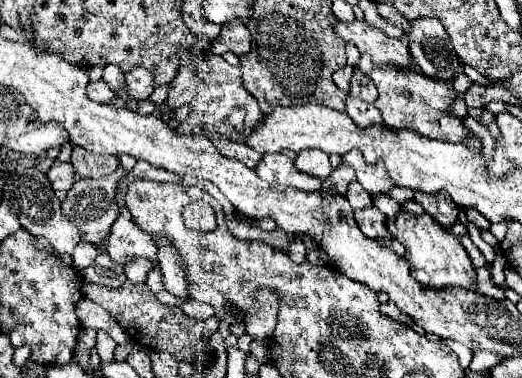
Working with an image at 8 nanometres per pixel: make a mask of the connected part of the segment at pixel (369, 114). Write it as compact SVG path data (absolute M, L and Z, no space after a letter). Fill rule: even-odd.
M347 98L347 114L359 128L369 128L369 126L385 126L381 112L373 104L357 102L353 98Z

